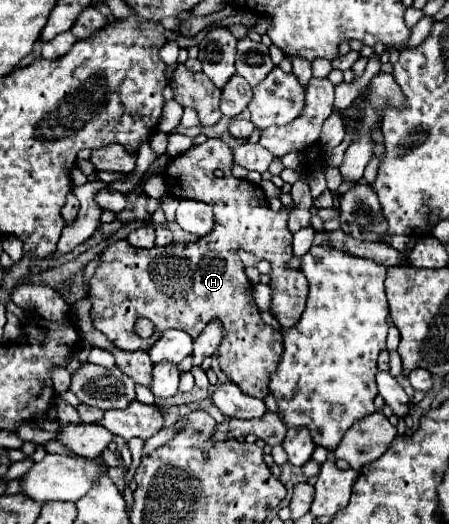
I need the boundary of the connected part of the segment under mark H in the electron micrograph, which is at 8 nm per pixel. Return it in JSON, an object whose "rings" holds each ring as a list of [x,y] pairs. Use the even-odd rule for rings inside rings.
{"rings":[[[215,138],[193,146],[189,152],[167,162],[163,178],[169,196],[211,204],[215,210],[215,228],[207,238],[201,238],[195,244],[169,244],[145,250],[133,248],[125,240],[111,242],[101,252],[101,262],[89,282],[89,300],[93,304],[91,318],[95,328],[99,328],[117,348],[129,352],[149,350],[169,328],[185,330],[191,338],[197,338],[209,322],[219,320],[223,324],[221,352],[217,354],[221,372],[245,394],[263,400],[267,396],[267,374],[275,370],[275,362],[283,352],[283,338],[279,330],[259,318],[251,296],[253,286],[245,276],[237,252],[247,250],[270,262],[271,312],[283,328],[299,322],[307,302],[307,280],[301,270],[287,268],[287,260],[293,256],[287,210],[273,212],[263,190],[247,180],[233,178],[231,166],[231,148]],[[217,168],[225,172],[223,178],[215,178],[213,172]],[[139,316],[145,316],[155,324],[155,334],[147,340],[141,340],[133,330]]]}

